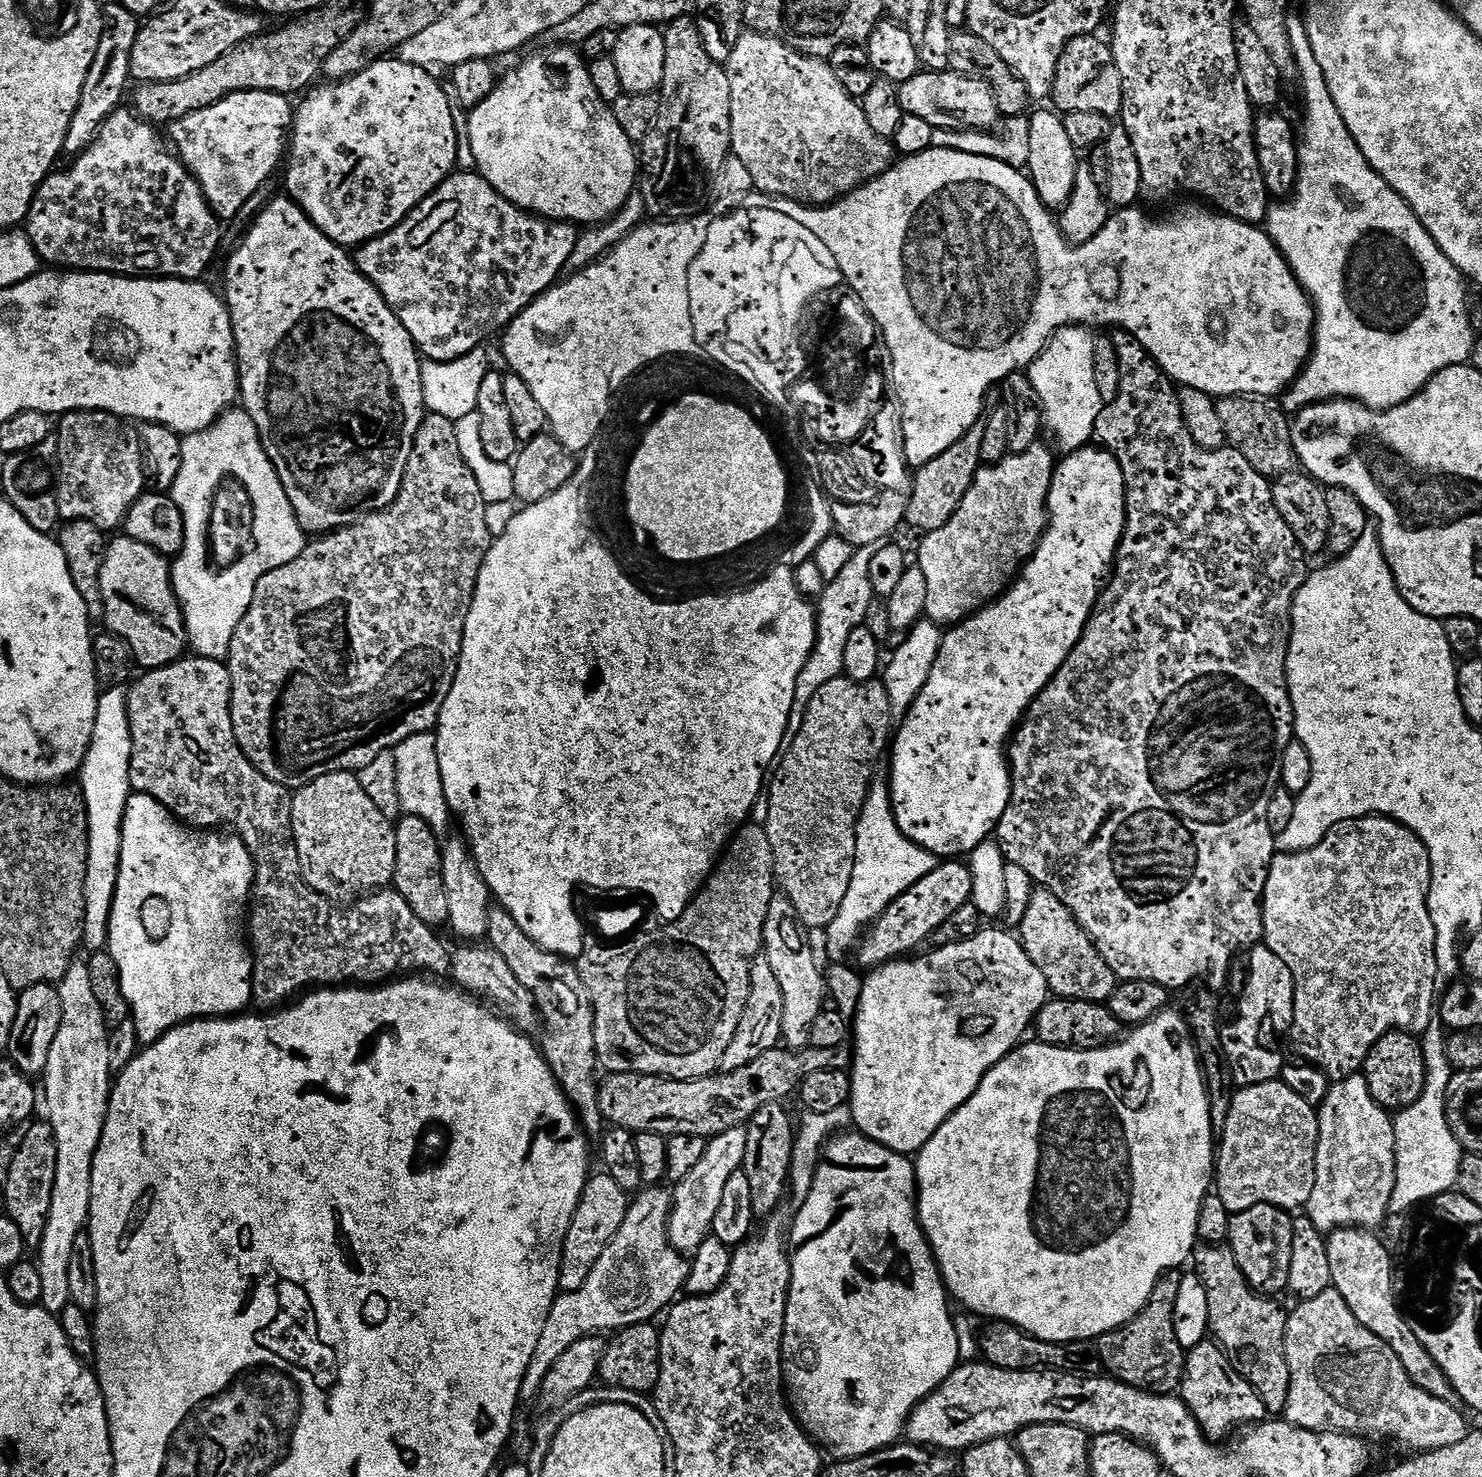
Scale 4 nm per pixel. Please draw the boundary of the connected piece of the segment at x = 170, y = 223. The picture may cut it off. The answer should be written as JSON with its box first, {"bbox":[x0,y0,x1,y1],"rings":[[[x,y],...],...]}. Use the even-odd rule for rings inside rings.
{"bbox":[26,106,222,281],"rings":[[[121,106],[116,109],[114,114],[110,114],[110,118],[106,118],[106,122],[98,130],[94,142],[86,151],[71,161],[72,165],[65,172],[53,171],[40,183],[40,189],[36,192],[32,209],[26,221],[26,234],[32,239],[32,245],[45,265],[55,266],[60,270],[78,272],[115,272],[117,276],[137,278],[175,278],[199,281],[203,277],[200,275],[211,266],[212,259],[215,258],[216,251],[220,248],[222,224],[216,213],[212,211],[212,206],[205,198],[204,191],[200,188],[196,177],[189,172],[179,155],[173,154],[171,151],[169,151],[170,153],[164,152],[164,140],[156,132],[159,132],[157,125],[141,119],[131,107]]]}

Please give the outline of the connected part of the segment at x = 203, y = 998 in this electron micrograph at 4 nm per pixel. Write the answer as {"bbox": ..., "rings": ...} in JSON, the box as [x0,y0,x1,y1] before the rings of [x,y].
{"bbox":[107,792,256,1046],"rings":[[[132,792],[128,799],[128,805],[125,808],[124,823],[121,830],[121,858],[120,858],[120,872],[117,874],[116,894],[113,898],[112,915],[109,922],[108,930],[108,944],[107,951],[111,953],[115,969],[120,976],[120,988],[122,999],[131,1008],[130,1019],[136,1024],[137,1038],[141,1045],[147,1046],[153,1044],[154,1041],[160,1040],[171,1028],[177,1028],[180,1024],[187,1024],[189,1020],[198,1020],[201,1018],[223,1018],[226,1016],[234,1016],[245,1011],[244,1008],[249,1003],[253,1003],[254,997],[252,994],[252,970],[254,967],[254,957],[250,951],[249,945],[246,943],[246,917],[250,912],[250,897],[253,895],[253,884],[256,881],[256,864],[252,859],[251,850],[247,848],[244,842],[236,834],[229,834],[230,836],[223,836],[223,831],[220,830],[201,830],[195,827],[189,827],[187,824],[179,821],[173,816],[172,811],[168,809],[162,802],[158,802],[154,797],[147,796],[145,792]]]}

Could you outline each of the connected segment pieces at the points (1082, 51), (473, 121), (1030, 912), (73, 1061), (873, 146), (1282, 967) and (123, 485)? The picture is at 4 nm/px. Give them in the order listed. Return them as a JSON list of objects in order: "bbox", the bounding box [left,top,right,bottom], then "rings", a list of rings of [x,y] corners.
[{"bbox":[1050,34,1124,118],"rings":[[[1096,34],[1079,36],[1072,39],[1062,52],[1050,97],[1053,107],[1059,113],[1096,112],[1113,118],[1121,115],[1124,106],[1121,75],[1114,62],[1111,45],[1105,39],[1102,41],[1098,37]]]},{"bbox":[467,46,638,226],"rings":[[[572,46],[555,47],[530,57],[505,80],[503,77],[490,98],[467,113],[468,144],[479,175],[511,204],[546,220],[597,226],[611,220],[637,191],[638,148],[618,126],[611,103],[600,97],[583,55]]]},{"bbox":[1018,890,1118,1003],"rings":[[[1036,890],[1018,927],[1018,939],[1026,954],[1042,970],[1047,991],[1061,1000],[1085,1000],[1105,1003],[1116,992],[1118,978],[1110,970],[1086,930],[1076,921],[1074,914],[1047,890]]]},{"bbox":[38,962,114,1314],"rings":[[[74,962],[58,985],[62,1022],[58,1038],[54,1038],[54,1046],[50,1046],[50,1062],[42,1074],[42,1096],[48,1099],[50,1123],[57,1142],[57,1168],[45,1237],[38,1249],[38,1263],[42,1274],[40,1304],[53,1314],[60,1314],[72,1303],[70,1264],[78,1236],[90,1220],[94,1154],[108,1117],[108,1098],[114,1083],[108,1045],[110,1031],[104,1022],[105,1005],[96,997],[92,969],[87,963],[80,963]]]},{"bbox":[726,30,894,205],"rings":[[[748,30],[743,33],[743,36],[738,38],[738,44],[726,63],[726,71],[728,74],[726,87],[730,90],[731,155],[737,156],[742,162],[742,166],[746,166],[746,170],[750,170],[750,178],[753,185],[761,193],[767,193],[770,196],[780,197],[784,200],[796,200],[798,203],[804,205],[828,205],[842,199],[844,196],[850,195],[856,188],[860,188],[864,184],[878,179],[880,175],[892,167],[894,163],[893,145],[885,137],[874,134],[870,122],[866,122],[866,114],[864,113],[861,101],[851,96],[843,88],[842,83],[838,82],[835,70],[832,69],[827,59],[805,56],[804,53],[797,52],[795,48],[789,48],[777,36],[766,36],[763,32]]]},{"bbox":[1221,946,1296,1084],"rings":[[[1256,946],[1247,953],[1248,981],[1240,996],[1240,1005],[1232,1021],[1221,1027],[1221,1042],[1227,1063],[1232,1063],[1232,1072],[1241,1076],[1244,1084],[1261,1084],[1281,1079],[1286,1059],[1280,1036],[1288,1036],[1296,1013],[1296,983],[1290,966],[1266,946]]]},{"bbox":[59,412,146,529],"rings":[[[65,412],[59,420],[61,521],[85,520],[96,528],[119,529],[134,502],[146,491],[139,431],[113,412]]]}]

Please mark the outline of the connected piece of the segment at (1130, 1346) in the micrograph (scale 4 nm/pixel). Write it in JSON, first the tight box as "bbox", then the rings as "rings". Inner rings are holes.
{"bbox":[1099,1278,1185,1396],"rings":[[[1172,1278],[1161,1279],[1156,1285],[1155,1295],[1150,1301],[1151,1306],[1145,1308],[1141,1315],[1134,1317],[1121,1328],[1115,1328],[1099,1341],[1100,1355],[1104,1357],[1104,1367],[1109,1377],[1140,1392],[1154,1392],[1157,1396],[1175,1393],[1184,1378],[1184,1365],[1180,1357],[1185,1353],[1185,1348],[1175,1337],[1174,1322],[1169,1311],[1175,1306],[1180,1281],[1176,1278],[1168,1279]]]}

